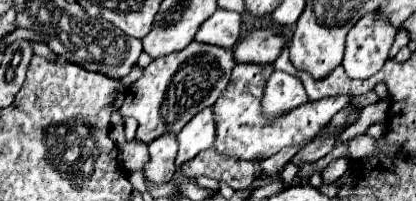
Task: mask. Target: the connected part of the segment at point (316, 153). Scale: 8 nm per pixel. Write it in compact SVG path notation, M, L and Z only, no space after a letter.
M330 137L330 139L316 139L314 143L308 143L294 159L292 163L294 165L300 165L300 163L314 163L316 159L322 159L324 155L328 155L328 151L332 151L334 143L336 143L338 137Z

